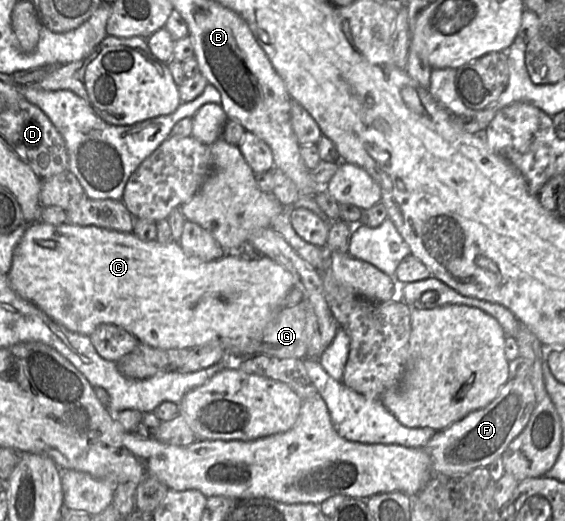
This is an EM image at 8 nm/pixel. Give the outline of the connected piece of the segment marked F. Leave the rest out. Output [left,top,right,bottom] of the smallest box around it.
[425,377,536,477]

